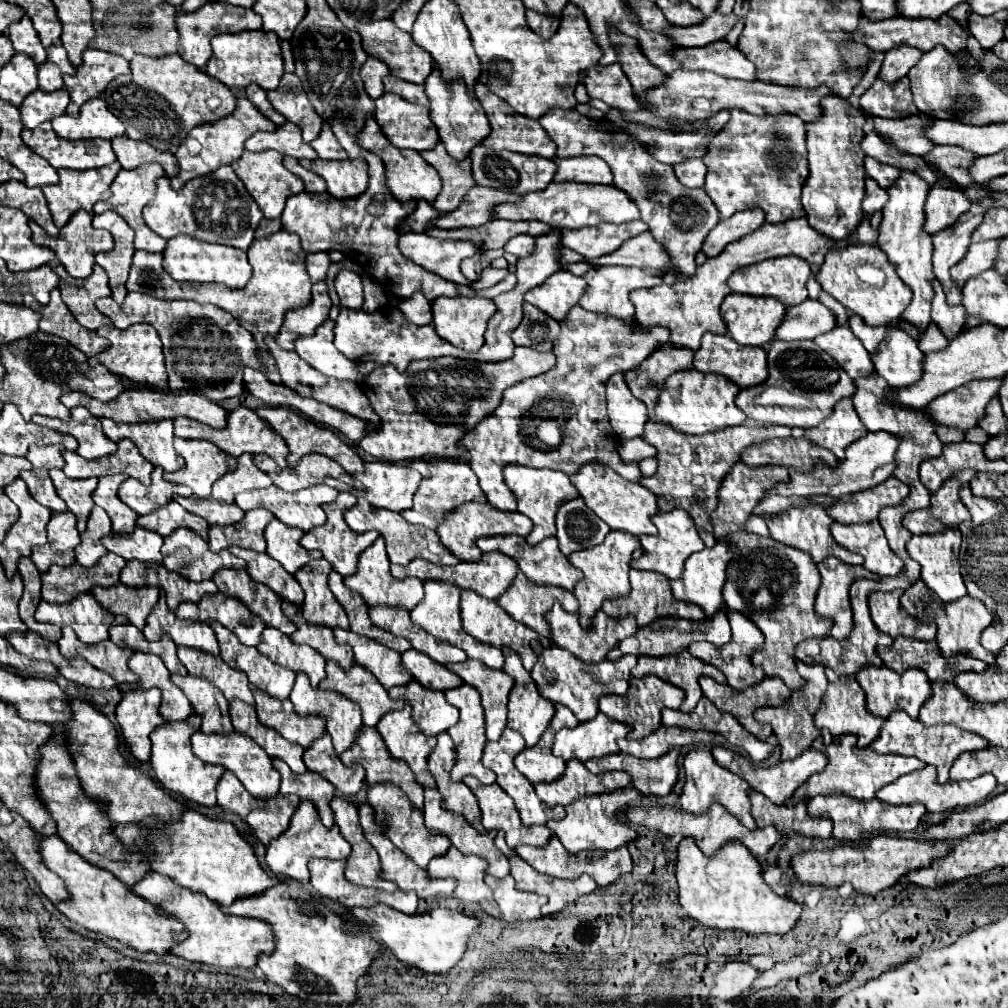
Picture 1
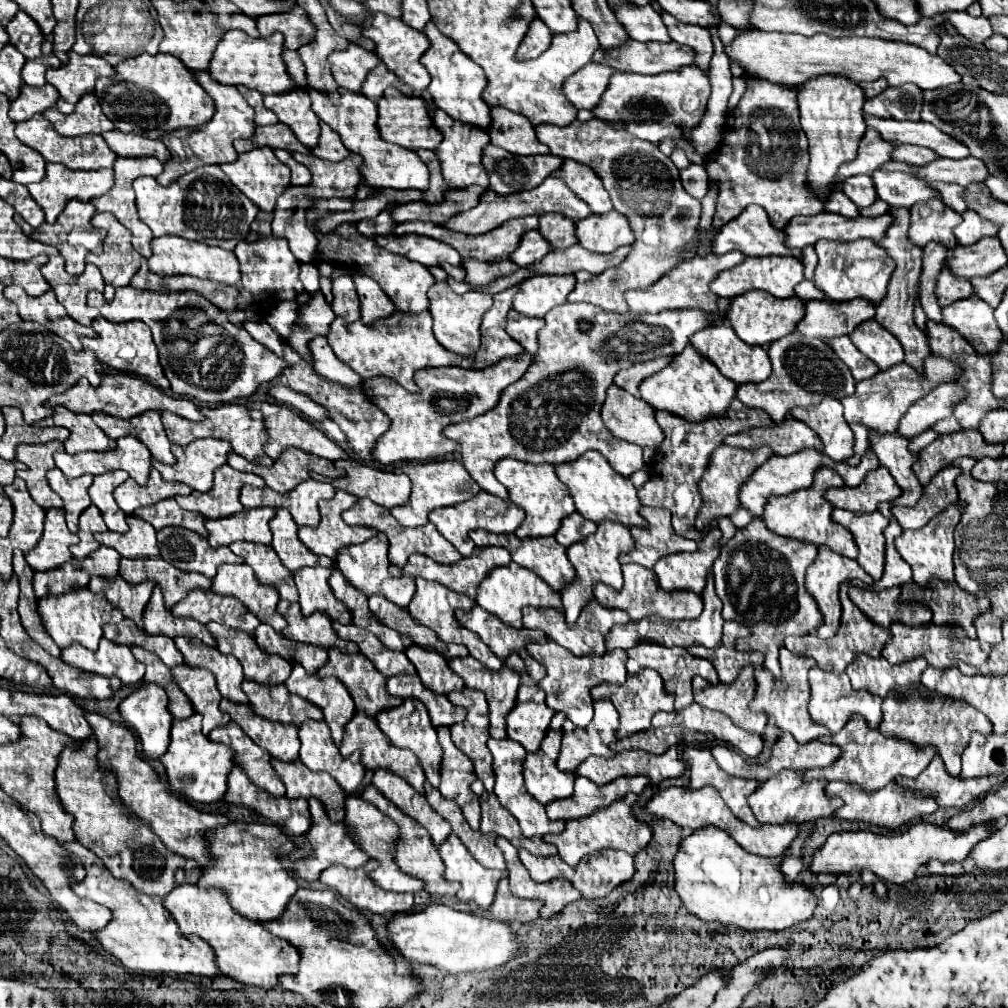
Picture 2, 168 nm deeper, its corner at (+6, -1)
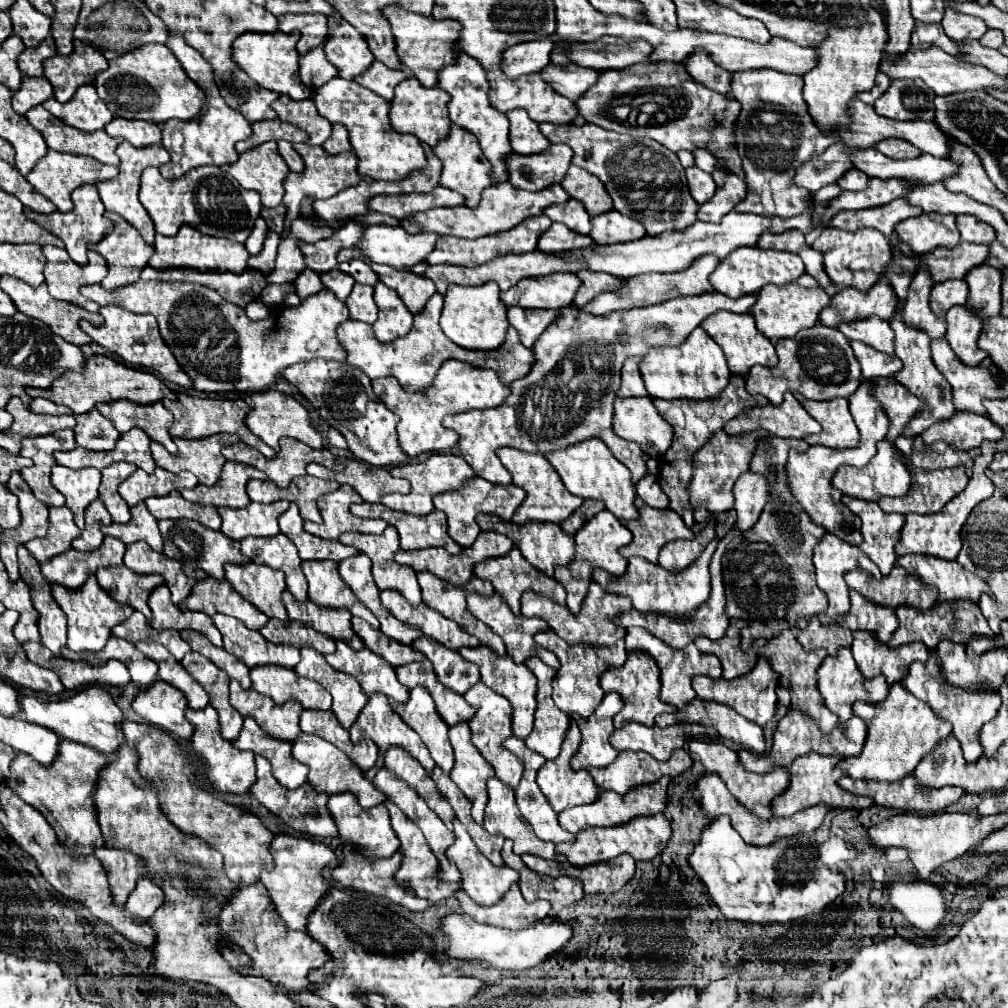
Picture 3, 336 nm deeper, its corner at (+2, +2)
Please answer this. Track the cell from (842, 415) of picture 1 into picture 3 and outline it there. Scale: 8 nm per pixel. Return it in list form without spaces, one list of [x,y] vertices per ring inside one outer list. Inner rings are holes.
[[[802,394],[796,396],[798,402],[808,410],[808,414],[822,426],[822,444],[830,448],[854,448],[858,446],[858,428],[852,420],[852,414],[848,410],[846,398],[834,398],[834,400],[808,400]]]

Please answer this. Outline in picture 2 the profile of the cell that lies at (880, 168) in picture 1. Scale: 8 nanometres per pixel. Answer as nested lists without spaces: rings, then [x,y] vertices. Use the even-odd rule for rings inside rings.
[[[878,169],[872,173],[872,181],[874,181],[878,197],[886,201],[888,205],[912,207],[918,201],[938,197],[934,189],[930,189],[922,181],[916,181],[912,175],[902,173],[902,171]]]

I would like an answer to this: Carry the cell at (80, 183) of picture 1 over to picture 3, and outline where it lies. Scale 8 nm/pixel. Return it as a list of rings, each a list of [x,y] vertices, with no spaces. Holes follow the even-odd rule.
[[[48,150],[44,158],[40,158],[40,162],[34,166],[34,170],[26,176],[26,180],[40,192],[44,194],[50,202],[56,204],[56,208],[60,212],[68,212],[70,210],[70,194],[76,186],[80,184],[96,184],[98,180],[110,180],[118,174],[116,166],[108,166],[102,164],[90,156],[78,156],[78,154],[62,154],[56,150]]]

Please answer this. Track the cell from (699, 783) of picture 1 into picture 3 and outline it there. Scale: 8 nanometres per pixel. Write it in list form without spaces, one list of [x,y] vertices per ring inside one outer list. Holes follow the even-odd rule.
[[[692,740],[690,742],[690,752],[696,754],[706,772],[716,772],[728,786],[728,790],[754,814],[758,814],[758,818],[770,818],[772,816],[772,800],[782,794],[788,784],[790,784],[790,772],[786,768],[774,768],[770,772],[764,772],[764,774],[756,774],[756,772],[750,772],[746,770],[740,760],[738,760],[738,752],[730,750],[728,746],[724,744],[714,744],[714,742],[702,742],[702,740]]]

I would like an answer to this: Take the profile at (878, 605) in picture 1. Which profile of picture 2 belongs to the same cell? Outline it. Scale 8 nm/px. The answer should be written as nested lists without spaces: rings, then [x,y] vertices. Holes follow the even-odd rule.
[[[890,587],[886,591],[872,589],[850,589],[850,599],[854,605],[876,625],[888,629],[892,623],[902,625],[928,625],[932,621],[930,609],[918,605],[902,605],[898,601],[900,587]]]

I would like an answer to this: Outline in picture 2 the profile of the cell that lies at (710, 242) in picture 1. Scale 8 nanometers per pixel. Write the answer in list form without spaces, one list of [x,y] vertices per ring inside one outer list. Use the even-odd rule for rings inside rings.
[[[748,205],[734,221],[726,223],[718,231],[718,235],[714,237],[714,243],[712,243],[712,253],[714,255],[724,255],[726,251],[732,251],[732,249],[740,249],[748,257],[764,257],[764,255],[794,255],[794,257],[802,257],[802,253],[794,253],[794,249],[786,249],[784,247],[784,233],[770,225],[770,221],[766,217],[766,211],[760,209],[758,205]]]

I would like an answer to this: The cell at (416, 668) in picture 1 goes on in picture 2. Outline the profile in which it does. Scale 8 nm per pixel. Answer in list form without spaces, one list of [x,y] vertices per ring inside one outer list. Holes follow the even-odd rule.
[[[410,645],[406,649],[406,657],[416,667],[416,673],[426,689],[442,695],[464,689],[464,681],[454,671],[448,669],[446,657],[434,653],[432,649]]]

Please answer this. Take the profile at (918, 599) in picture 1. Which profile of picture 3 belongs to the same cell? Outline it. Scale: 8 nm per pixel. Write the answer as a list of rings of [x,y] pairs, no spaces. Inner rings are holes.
[[[910,554],[896,560],[898,566],[904,566],[908,572],[920,574],[922,582],[932,584],[940,590],[938,602],[954,602],[954,600],[978,600],[982,590],[988,590],[988,584],[964,570],[956,560],[942,560],[942,558],[930,558],[924,554]]]

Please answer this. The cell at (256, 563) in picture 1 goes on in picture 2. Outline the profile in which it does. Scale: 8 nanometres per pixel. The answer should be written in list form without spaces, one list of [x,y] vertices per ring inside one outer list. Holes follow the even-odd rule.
[[[232,543],[232,553],[244,559],[254,569],[254,575],[262,585],[270,585],[280,593],[284,601],[298,601],[298,591],[292,579],[292,573],[278,561],[278,555],[268,545],[254,545],[254,543]]]

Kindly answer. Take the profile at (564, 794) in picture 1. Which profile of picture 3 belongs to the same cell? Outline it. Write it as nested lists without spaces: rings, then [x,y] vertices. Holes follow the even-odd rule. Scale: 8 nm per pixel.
[[[670,776],[660,778],[658,782],[650,784],[650,786],[640,786],[638,790],[630,790],[630,794],[620,796],[608,790],[602,790],[602,798],[598,798],[598,802],[594,802],[594,806],[576,806],[570,810],[564,810],[562,814],[558,814],[560,818],[560,826],[572,834],[578,834],[584,828],[610,828],[610,826],[618,826],[618,824],[626,824],[638,816],[650,816],[650,814],[658,814],[666,808],[668,802],[668,784],[672,782]]]

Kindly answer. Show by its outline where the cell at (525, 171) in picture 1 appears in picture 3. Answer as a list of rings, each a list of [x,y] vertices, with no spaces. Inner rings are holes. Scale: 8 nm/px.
[[[550,144],[548,150],[532,156],[512,154],[508,158],[510,184],[522,190],[544,190],[560,182],[572,160],[572,148],[566,144]]]

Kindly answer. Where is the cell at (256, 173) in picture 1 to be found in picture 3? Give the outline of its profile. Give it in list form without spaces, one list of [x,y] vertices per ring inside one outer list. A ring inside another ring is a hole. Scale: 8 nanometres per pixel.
[[[266,142],[244,154],[234,164],[222,166],[246,190],[260,194],[266,208],[274,208],[284,198],[284,178],[290,172],[276,150],[276,142]]]

